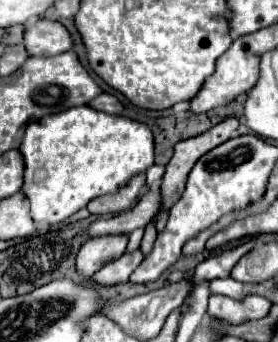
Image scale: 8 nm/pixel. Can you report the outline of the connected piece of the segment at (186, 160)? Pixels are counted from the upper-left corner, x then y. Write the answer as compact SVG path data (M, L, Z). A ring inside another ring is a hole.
M229 117L221 123L217 123L215 127L211 127L209 131L205 131L197 137L179 141L175 145L175 153L173 153L171 161L167 163L167 171L165 171L165 177L163 177L163 183L161 183L161 195L163 195L163 207L165 209L169 209L179 199L179 195L183 193L187 175L193 169L193 165L197 163L197 159L203 153L215 149L217 145L229 141L231 133L237 127L239 127L239 119Z

